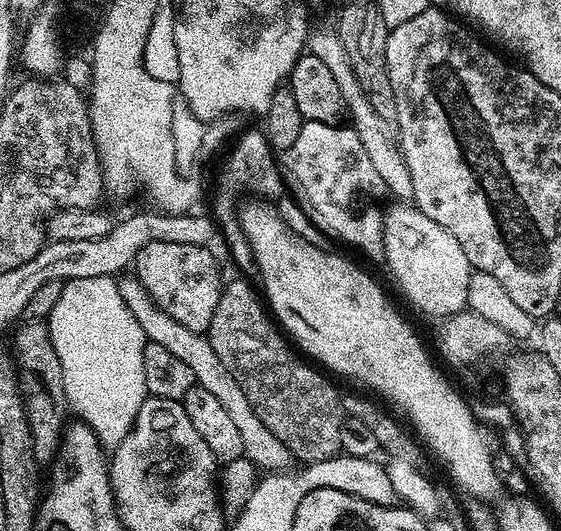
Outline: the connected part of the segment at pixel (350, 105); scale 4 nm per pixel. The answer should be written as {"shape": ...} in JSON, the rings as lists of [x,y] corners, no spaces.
{"shape":[[[328,27],[328,29],[313,28],[308,34],[306,49],[318,59],[322,59],[322,63],[326,63],[326,68],[334,74],[334,80],[337,81],[338,87],[342,91],[346,113],[350,118],[350,128],[358,135],[358,139],[362,139],[362,147],[370,158],[374,171],[378,171],[380,184],[389,194],[393,193],[396,196],[393,198],[404,203],[411,202],[414,195],[414,182],[410,179],[410,167],[406,167],[404,155],[400,151],[393,130],[380,118],[378,111],[374,111],[374,107],[370,107],[370,99],[366,99],[366,95],[350,67],[350,57],[346,55],[346,47],[342,47],[340,34],[332,27]]]}

